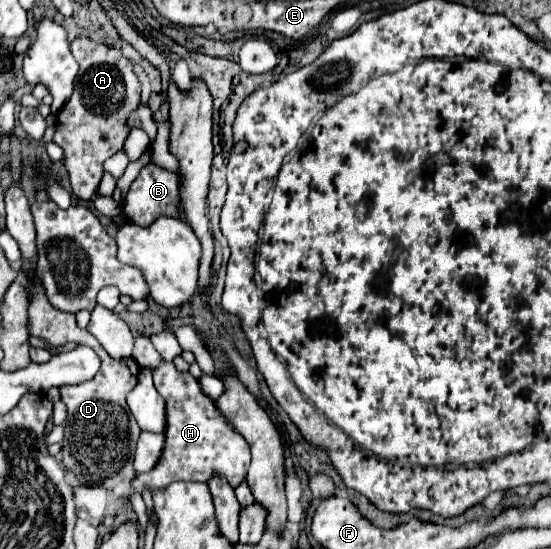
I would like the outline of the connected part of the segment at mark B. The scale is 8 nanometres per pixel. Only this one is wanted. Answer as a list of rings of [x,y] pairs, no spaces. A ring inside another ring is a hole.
[[[147,164],[139,178],[131,184],[125,200],[123,200],[123,214],[129,222],[139,226],[151,226],[157,218],[169,216],[169,218],[181,218],[181,198],[179,198],[179,176],[175,172],[163,170],[155,164]]]

